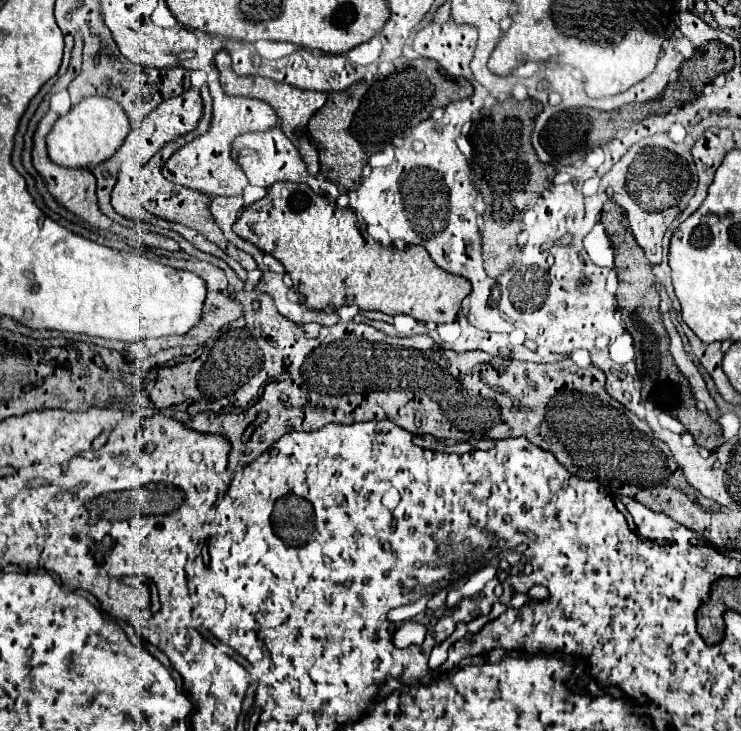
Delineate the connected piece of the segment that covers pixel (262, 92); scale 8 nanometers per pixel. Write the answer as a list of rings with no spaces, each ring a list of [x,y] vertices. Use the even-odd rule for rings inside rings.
[[[220,50],[216,56],[214,56],[214,62],[216,62],[216,68],[220,70],[220,84],[224,88],[226,94],[230,96],[248,96],[248,98],[258,98],[266,104],[270,104],[274,108],[274,112],[280,116],[280,126],[282,126],[282,132],[288,136],[290,142],[294,142],[294,146],[298,148],[298,152],[302,154],[302,160],[306,162],[308,166],[308,172],[312,176],[318,174],[320,170],[320,162],[318,162],[318,150],[316,146],[312,144],[310,136],[308,136],[308,120],[312,118],[312,114],[324,106],[326,102],[326,92],[316,92],[316,90],[300,90],[300,88],[294,88],[294,86],[288,86],[288,84],[282,84],[282,82],[276,82],[276,80],[270,80],[270,78],[262,78],[262,76],[236,76],[236,72],[232,70],[230,66],[230,54],[226,50]]]

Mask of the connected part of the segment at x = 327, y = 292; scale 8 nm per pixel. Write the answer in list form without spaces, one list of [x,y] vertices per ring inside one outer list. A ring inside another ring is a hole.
[[[276,182],[268,188],[266,196],[252,206],[244,208],[240,218],[234,222],[232,230],[246,242],[252,242],[258,250],[272,254],[284,264],[286,274],[292,280],[298,300],[316,312],[328,306],[340,308],[356,304],[360,310],[380,310],[384,314],[410,314],[418,322],[446,324],[454,322],[462,300],[470,294],[472,286],[462,276],[452,276],[432,262],[424,246],[408,246],[406,250],[396,250],[394,246],[382,246],[366,230],[358,226],[356,214],[350,208],[338,208],[326,196],[312,192],[308,184]]]

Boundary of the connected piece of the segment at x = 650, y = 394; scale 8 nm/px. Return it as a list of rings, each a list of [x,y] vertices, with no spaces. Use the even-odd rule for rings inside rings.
[[[606,202],[604,210],[602,210],[602,226],[612,242],[614,248],[614,270],[618,276],[618,290],[616,290],[616,300],[618,300],[618,310],[622,312],[626,330],[632,334],[634,338],[634,348],[636,348],[636,368],[638,368],[638,378],[642,380],[644,388],[642,388],[642,396],[650,402],[654,402],[654,406],[662,412],[672,414],[676,420],[680,420],[684,424],[684,428],[694,436],[698,446],[704,446],[706,450],[716,450],[718,446],[724,444],[724,436],[722,436],[722,428],[718,422],[714,422],[706,412],[700,412],[696,408],[696,400],[692,396],[690,384],[684,378],[684,374],[680,374],[680,370],[676,368],[670,352],[668,352],[668,334],[666,328],[662,324],[660,318],[660,296],[658,290],[654,288],[654,274],[652,274],[652,266],[648,262],[648,258],[644,256],[644,250],[636,244],[630,228],[628,228],[628,220],[624,210],[614,204],[614,202]]]

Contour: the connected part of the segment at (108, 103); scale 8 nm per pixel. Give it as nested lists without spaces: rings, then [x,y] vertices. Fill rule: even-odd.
[[[104,96],[84,98],[80,104],[56,120],[50,134],[46,136],[48,158],[64,168],[88,168],[108,160],[122,144],[130,130],[126,112],[118,102]]]

